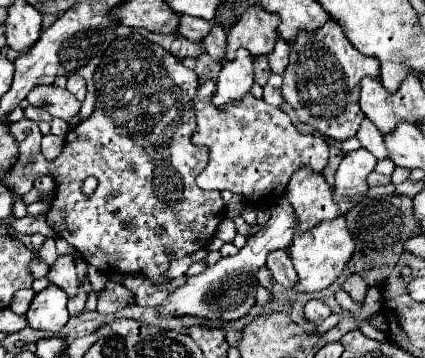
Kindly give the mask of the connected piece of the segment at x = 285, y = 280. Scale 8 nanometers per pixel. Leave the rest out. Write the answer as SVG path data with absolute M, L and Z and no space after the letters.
M271 251L267 255L267 263L265 265L271 271L273 279L277 283L281 283L283 287L291 287L295 283L297 273L295 273L293 263L291 263L291 259L289 259L289 255L285 251Z

